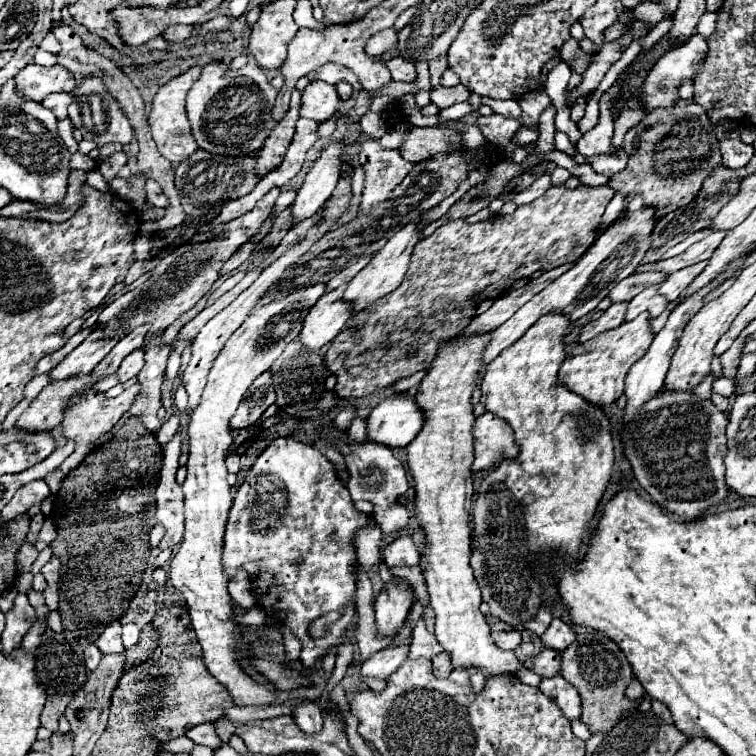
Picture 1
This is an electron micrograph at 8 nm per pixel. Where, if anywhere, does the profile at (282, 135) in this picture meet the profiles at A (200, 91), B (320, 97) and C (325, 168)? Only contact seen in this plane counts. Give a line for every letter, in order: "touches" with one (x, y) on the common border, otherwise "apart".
A: touches (267, 138)
B: touches (300, 105)
C: apart

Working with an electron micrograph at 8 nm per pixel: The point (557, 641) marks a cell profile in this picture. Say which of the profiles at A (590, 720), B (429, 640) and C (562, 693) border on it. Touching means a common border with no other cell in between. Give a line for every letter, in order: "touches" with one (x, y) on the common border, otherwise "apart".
A: touches (570, 643)
B: apart
C: apart

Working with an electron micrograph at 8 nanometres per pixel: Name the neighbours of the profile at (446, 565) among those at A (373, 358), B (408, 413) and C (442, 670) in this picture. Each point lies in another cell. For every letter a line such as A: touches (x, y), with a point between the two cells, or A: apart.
A: touches (438, 349)
B: touches (422, 423)
C: touches (450, 657)

